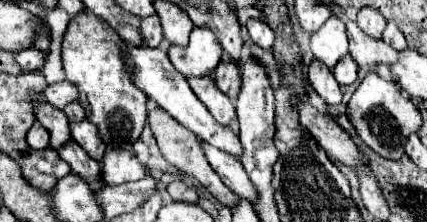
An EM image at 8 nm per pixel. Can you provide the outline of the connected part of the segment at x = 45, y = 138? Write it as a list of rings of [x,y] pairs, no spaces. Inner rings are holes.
[[[37,120],[33,122],[31,130],[27,132],[27,144],[33,148],[33,150],[43,150],[49,146],[49,132],[37,124]]]

